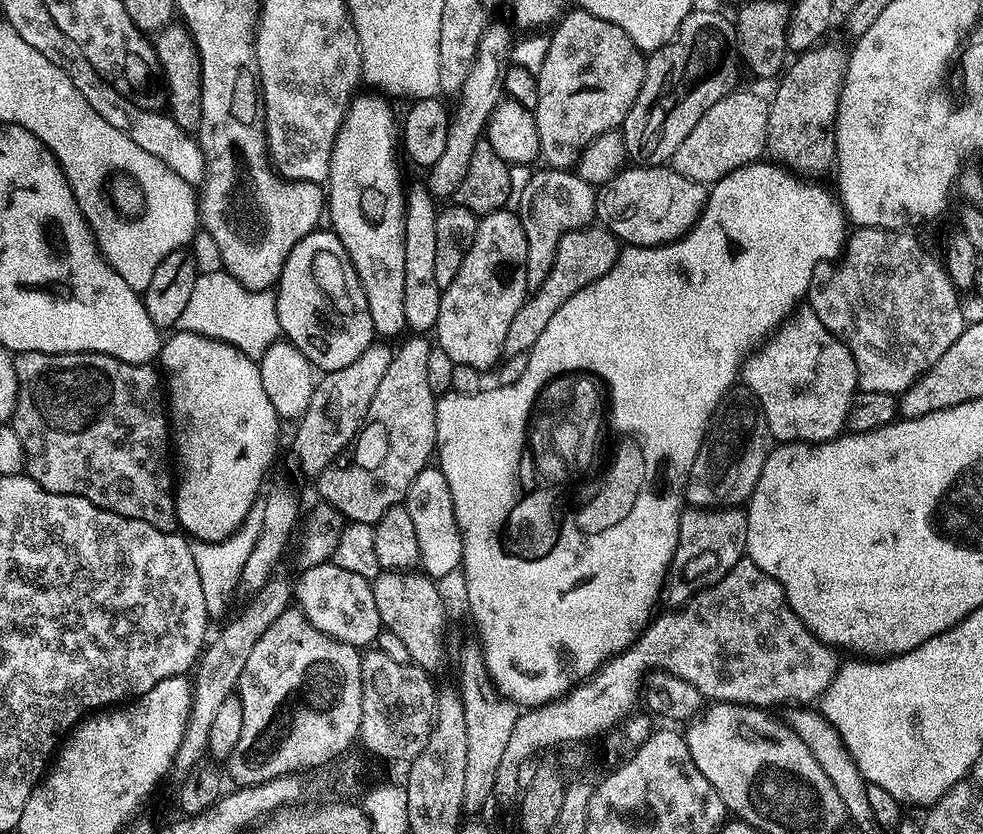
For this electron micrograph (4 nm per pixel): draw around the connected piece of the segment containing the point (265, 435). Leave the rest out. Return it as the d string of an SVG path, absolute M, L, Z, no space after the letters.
M176 330L169 336L172 337L163 341L158 364L166 377L166 400L175 427L176 424L180 427L180 433L174 436L174 460L180 463L178 483L174 488L176 522L181 529L185 528L183 531L192 540L218 542L238 531L250 506L265 487L264 475L276 460L276 443L280 440L282 420L266 396L260 366L253 357L217 340L215 335L203 336Z

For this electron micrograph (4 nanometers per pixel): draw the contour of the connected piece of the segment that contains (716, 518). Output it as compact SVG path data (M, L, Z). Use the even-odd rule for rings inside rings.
M695 506L685 507L680 514L680 529L678 530L678 542L672 555L672 566L666 581L666 600L668 596L669 605L679 606L685 604L696 592L704 588L714 586L739 560L746 556L746 526L748 525L748 514L743 507L733 506L731 508L697 508Z

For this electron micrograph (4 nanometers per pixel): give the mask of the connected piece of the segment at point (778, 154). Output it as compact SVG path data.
M817 46L809 52L799 53L787 65L786 71L779 77L780 85L777 86L776 93L770 96L768 106L767 155L800 178L818 178L814 176L824 176L836 167L836 115L840 88L844 85L846 56L836 48L824 47Z

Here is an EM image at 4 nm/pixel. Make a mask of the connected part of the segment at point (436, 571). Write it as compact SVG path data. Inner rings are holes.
M429 466L420 471L418 478L410 482L410 490L406 494L403 506L414 521L420 555L419 567L424 575L437 582L443 581L443 576L450 575L455 568L457 571L463 565L464 547L454 514L454 498L450 498L450 485L440 473L439 467Z

